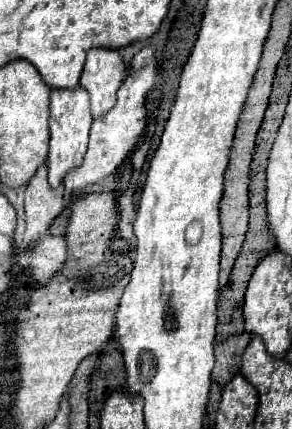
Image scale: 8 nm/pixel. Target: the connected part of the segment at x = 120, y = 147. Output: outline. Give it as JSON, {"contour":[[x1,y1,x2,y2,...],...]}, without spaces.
{"contour":[[148,47,148,49,142,49,132,59,132,73,126,77,122,87,118,89,116,105,106,115,100,115,98,119,94,119,84,161,78,167,74,167,64,179,64,187,68,193,80,191,90,183,98,183,98,181,106,179,108,175,112,175,116,171,116,167,134,149,134,145,138,143,138,137,142,135,142,131,146,127,144,99,146,99,146,93,152,89,154,81,156,81,156,61,154,61,154,51]]}

